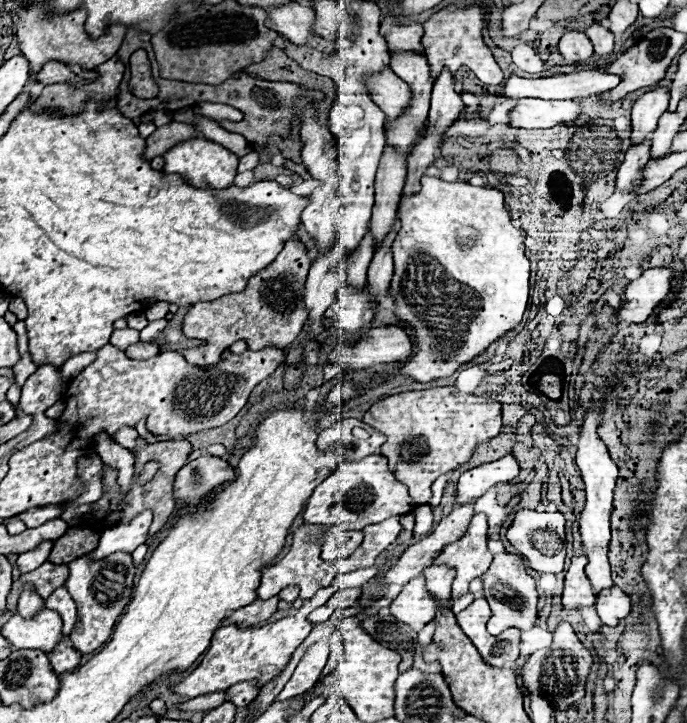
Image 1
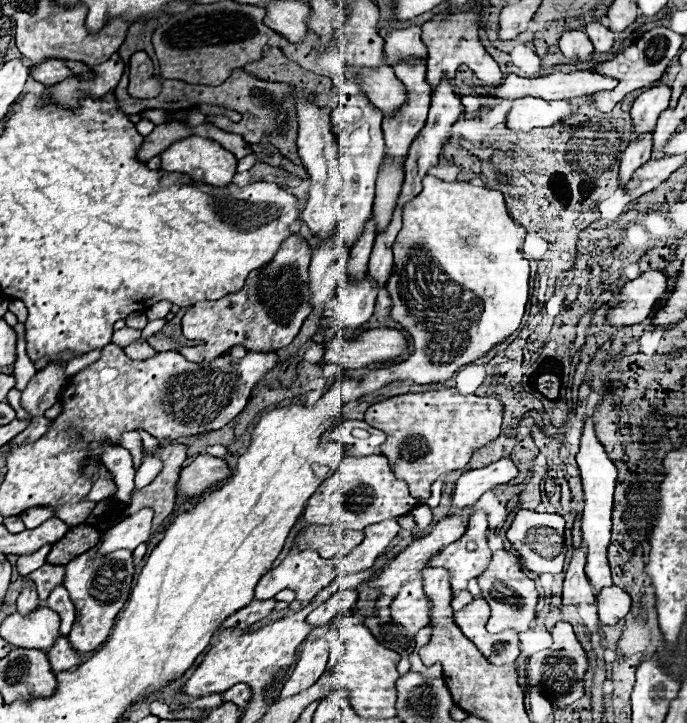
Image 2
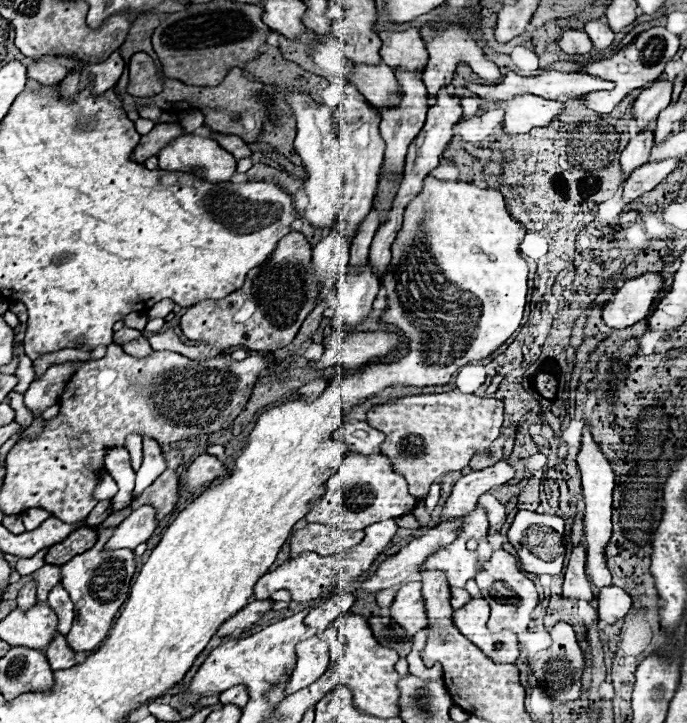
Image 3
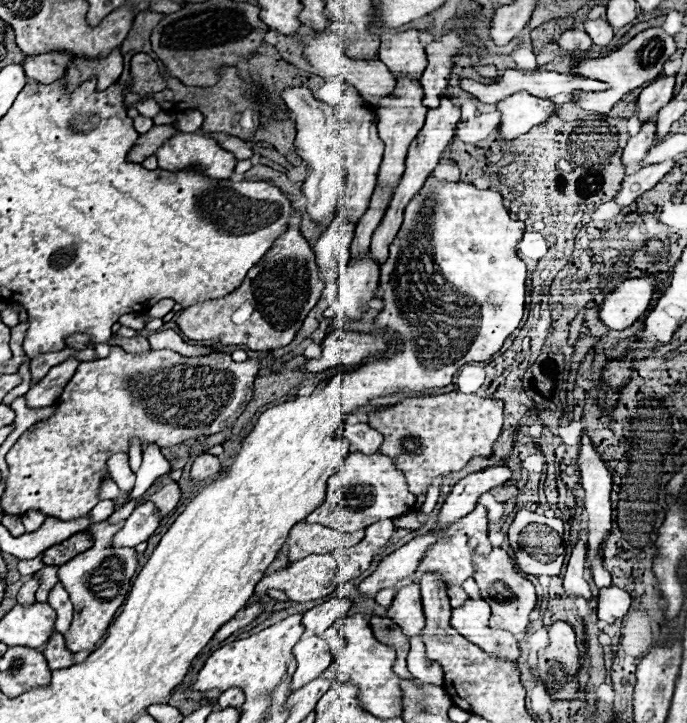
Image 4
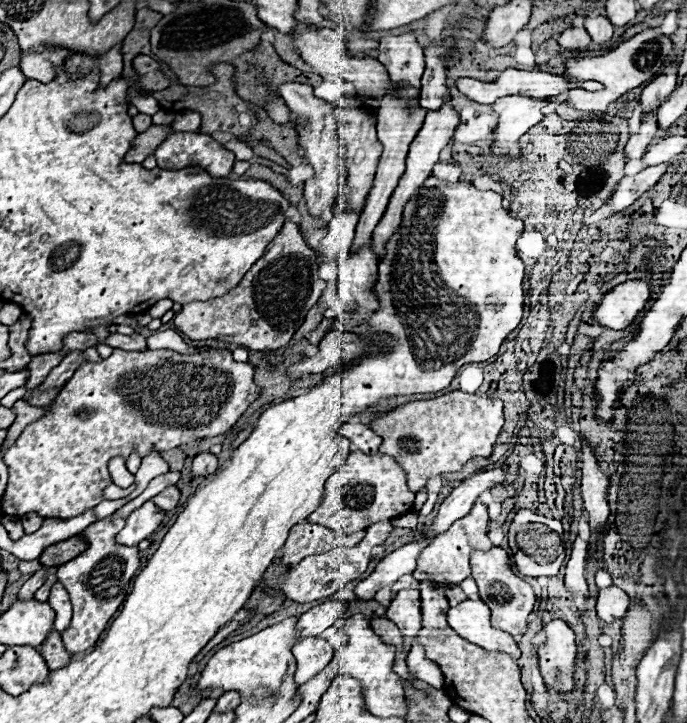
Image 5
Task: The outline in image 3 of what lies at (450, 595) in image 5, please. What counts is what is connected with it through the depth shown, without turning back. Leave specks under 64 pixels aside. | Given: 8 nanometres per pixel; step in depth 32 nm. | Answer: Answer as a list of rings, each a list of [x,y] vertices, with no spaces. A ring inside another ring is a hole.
[[[450,588],[451,593],[451,606],[454,610],[457,610],[464,606],[472,598],[469,593],[463,588]]]

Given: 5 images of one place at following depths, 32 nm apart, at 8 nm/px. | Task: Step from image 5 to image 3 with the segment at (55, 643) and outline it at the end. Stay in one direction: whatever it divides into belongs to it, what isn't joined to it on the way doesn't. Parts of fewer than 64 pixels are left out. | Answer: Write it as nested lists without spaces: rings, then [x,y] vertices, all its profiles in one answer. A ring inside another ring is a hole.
[[[58,634],[52,644],[46,650],[48,662],[52,666],[52,670],[64,670],[64,668],[72,668],[76,666],[76,652],[70,650],[70,646],[66,644],[66,638],[62,634]]]

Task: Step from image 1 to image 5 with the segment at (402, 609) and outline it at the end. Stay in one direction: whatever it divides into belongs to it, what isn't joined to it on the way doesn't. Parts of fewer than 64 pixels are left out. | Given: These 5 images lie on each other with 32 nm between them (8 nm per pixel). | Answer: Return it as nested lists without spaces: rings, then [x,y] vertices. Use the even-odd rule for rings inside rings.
[[[414,588],[400,590],[392,604],[388,606],[386,618],[392,620],[404,636],[416,636],[422,628],[422,612],[420,612],[420,592]]]

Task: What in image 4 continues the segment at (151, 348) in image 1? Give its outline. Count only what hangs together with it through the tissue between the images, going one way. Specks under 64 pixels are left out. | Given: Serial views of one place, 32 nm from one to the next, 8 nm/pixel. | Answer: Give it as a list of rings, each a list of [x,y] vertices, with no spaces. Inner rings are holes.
[[[112,336],[112,340],[108,344],[110,346],[122,346],[130,354],[150,352],[150,344],[148,344],[148,340],[144,336],[136,336],[136,338],[116,338],[116,336]]]

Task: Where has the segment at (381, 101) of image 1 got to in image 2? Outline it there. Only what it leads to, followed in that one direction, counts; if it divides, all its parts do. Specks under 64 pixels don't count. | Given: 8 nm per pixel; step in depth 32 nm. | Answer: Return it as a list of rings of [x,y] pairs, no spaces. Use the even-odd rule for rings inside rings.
[[[390,66],[362,70],[358,82],[362,84],[362,90],[370,98],[370,102],[378,106],[384,114],[396,114],[406,102],[408,92],[404,84],[394,76],[394,70]]]

